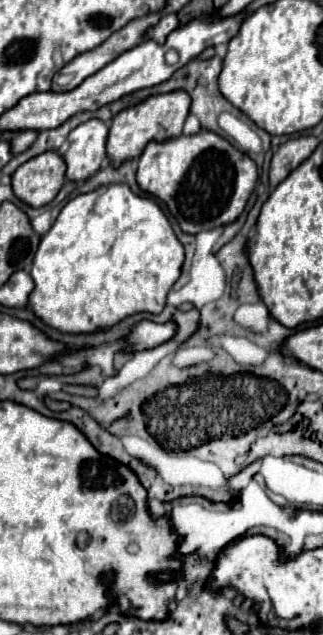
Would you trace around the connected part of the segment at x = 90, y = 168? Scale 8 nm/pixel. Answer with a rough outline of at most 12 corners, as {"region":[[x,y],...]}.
{"region":[[91,118],[71,130],[67,180],[93,176],[107,160],[107,124]]}

